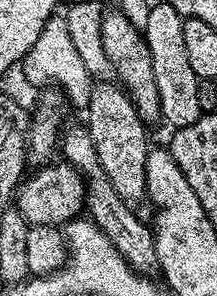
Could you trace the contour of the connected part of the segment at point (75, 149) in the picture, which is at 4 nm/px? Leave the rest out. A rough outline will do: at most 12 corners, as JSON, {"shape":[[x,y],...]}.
{"shape":[[80,124],[60,152],[86,182],[84,208],[134,271],[159,267],[153,229],[126,205]]}

